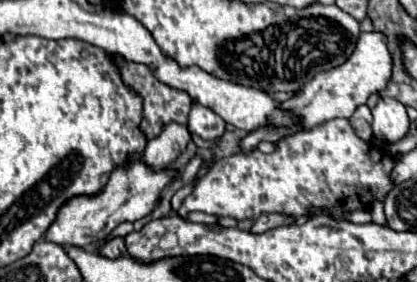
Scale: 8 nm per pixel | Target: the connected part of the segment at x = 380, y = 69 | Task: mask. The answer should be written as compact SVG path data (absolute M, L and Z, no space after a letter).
M370 31L370 33L360 33L358 37L358 45L352 53L352 57L348 57L346 63L338 65L336 69L330 69L326 73L318 73L312 81L308 81L304 85L304 89L292 97L290 101L284 101L282 107L284 109L292 109L294 113L302 115L302 123L298 125L292 125L288 129L274 129L274 127L264 127L264 129L258 129L258 131L252 131L248 133L242 141L240 141L240 147L242 151L252 151L256 149L256 145L260 141L270 141L270 143L276 143L282 135L286 133L292 133L292 131L298 131L298 129L310 129L310 127L316 127L320 123L326 123L334 117L344 117L344 119L350 119L352 113L360 107L360 105L366 105L368 97L370 95L376 95L376 93L382 93L388 85L392 77L392 53L388 49L388 39L384 33L380 31Z

